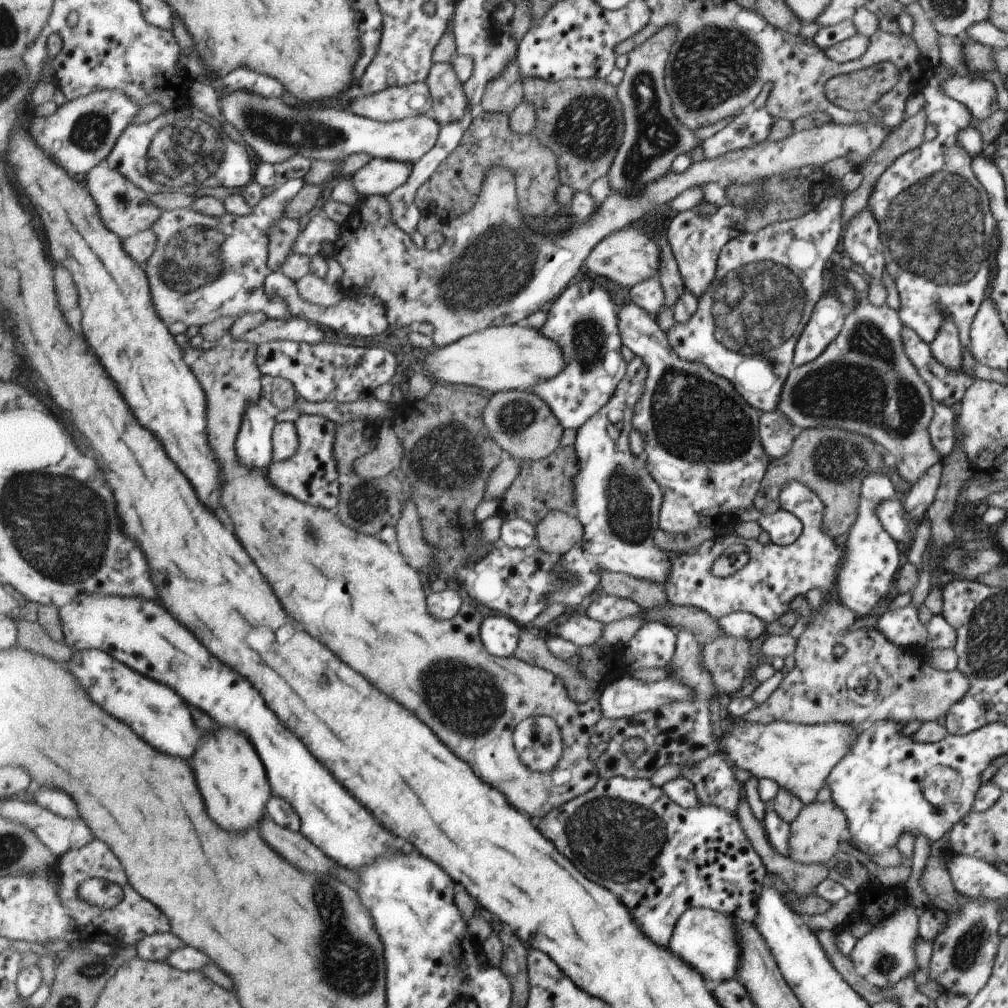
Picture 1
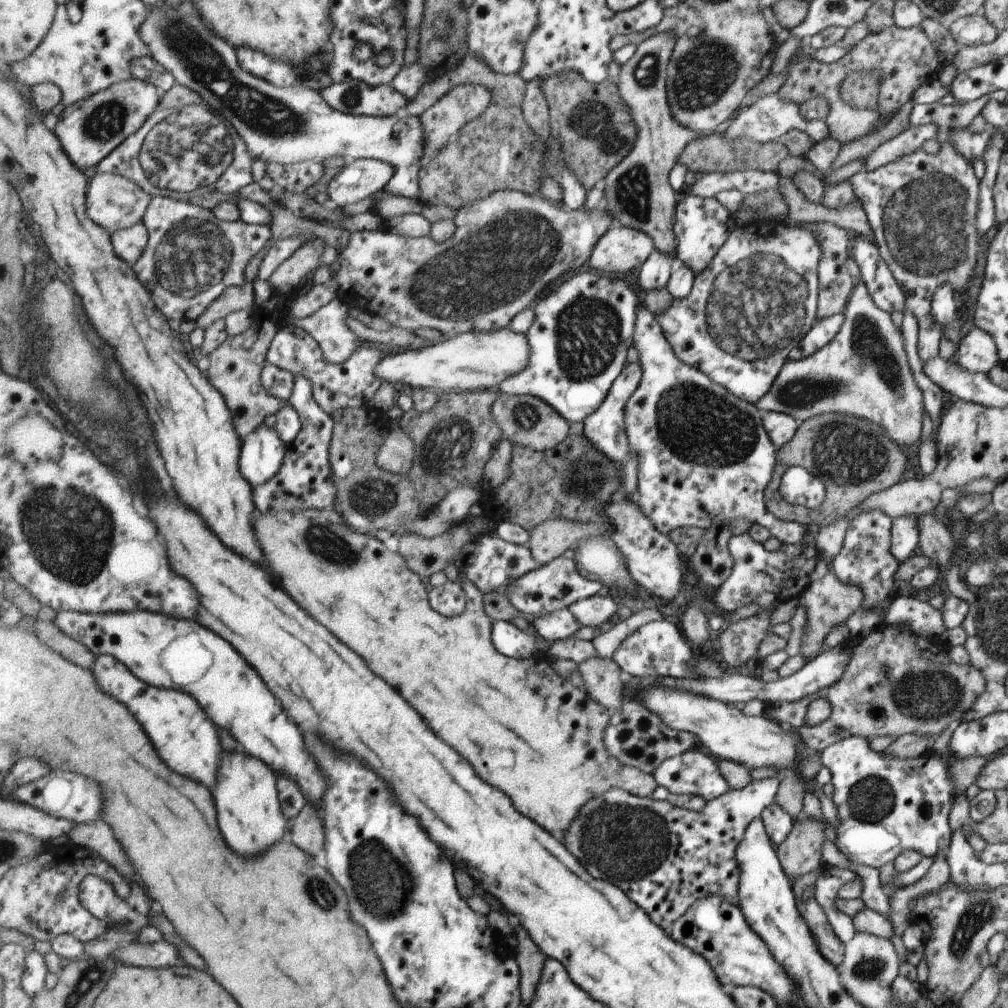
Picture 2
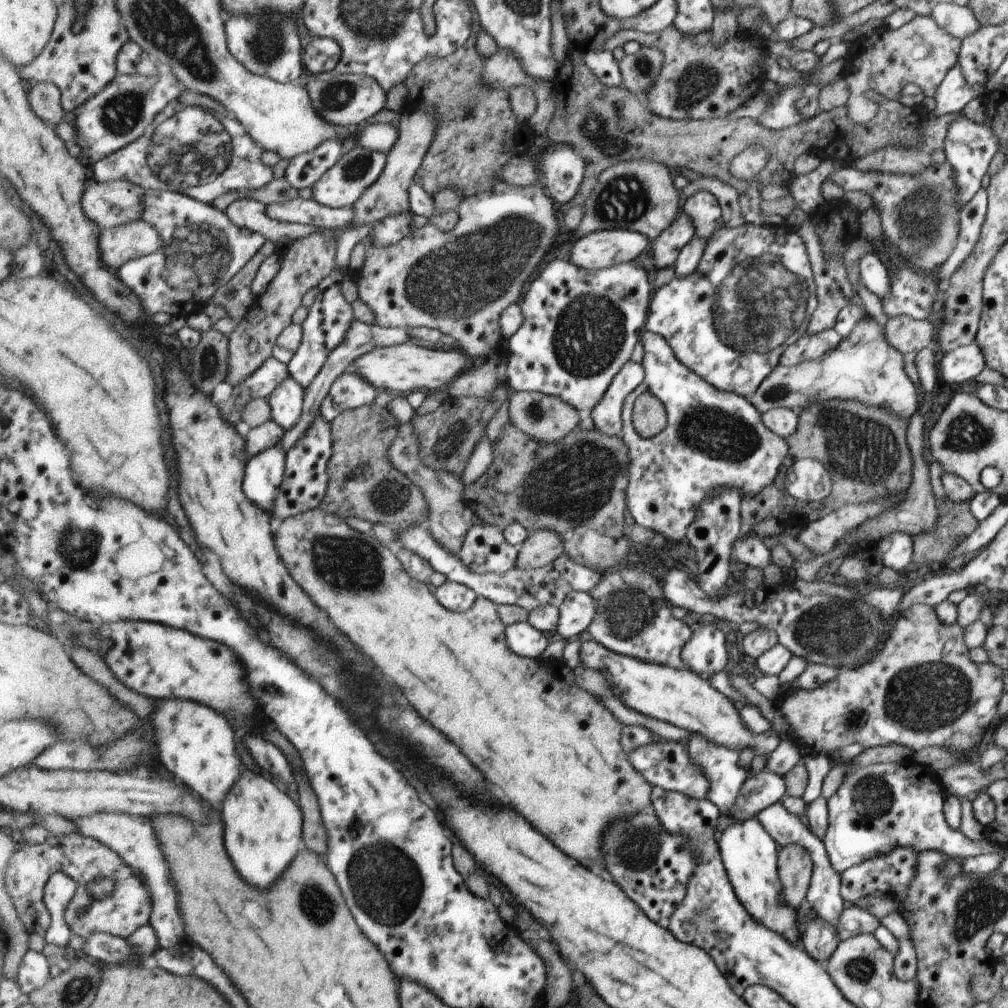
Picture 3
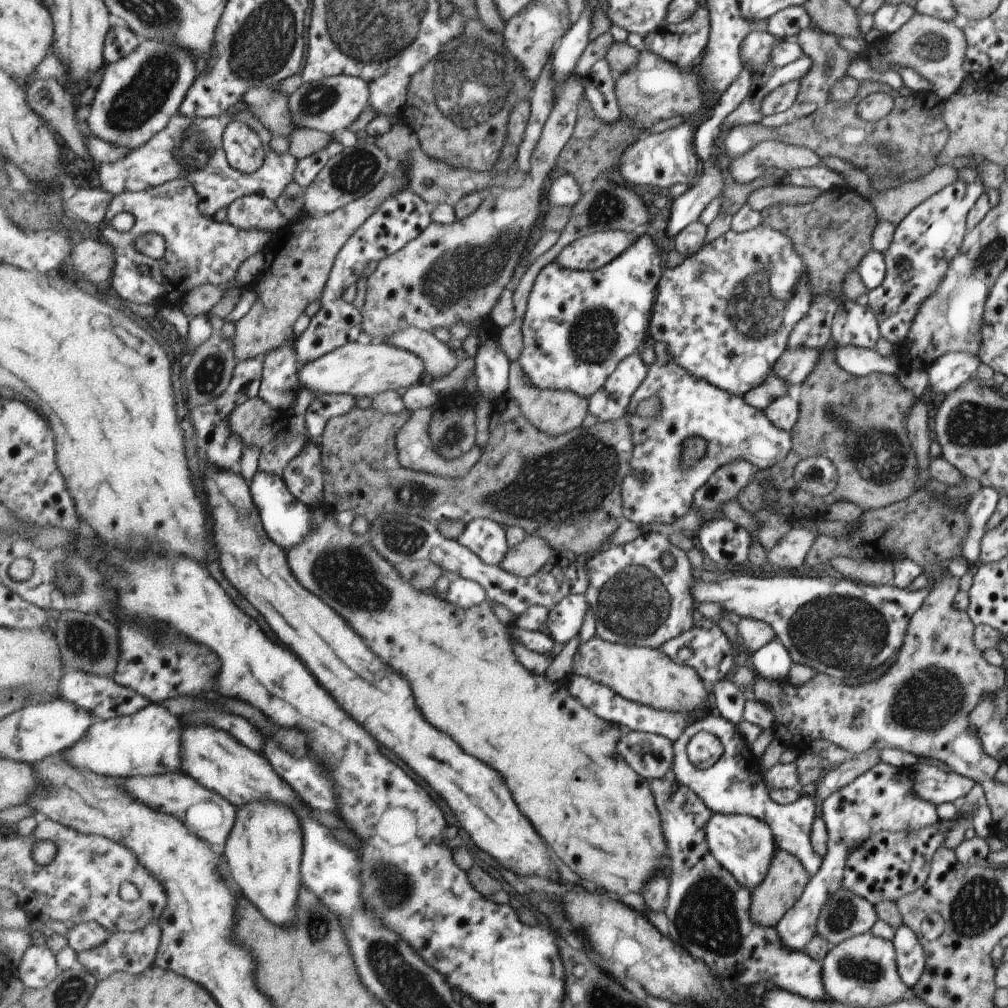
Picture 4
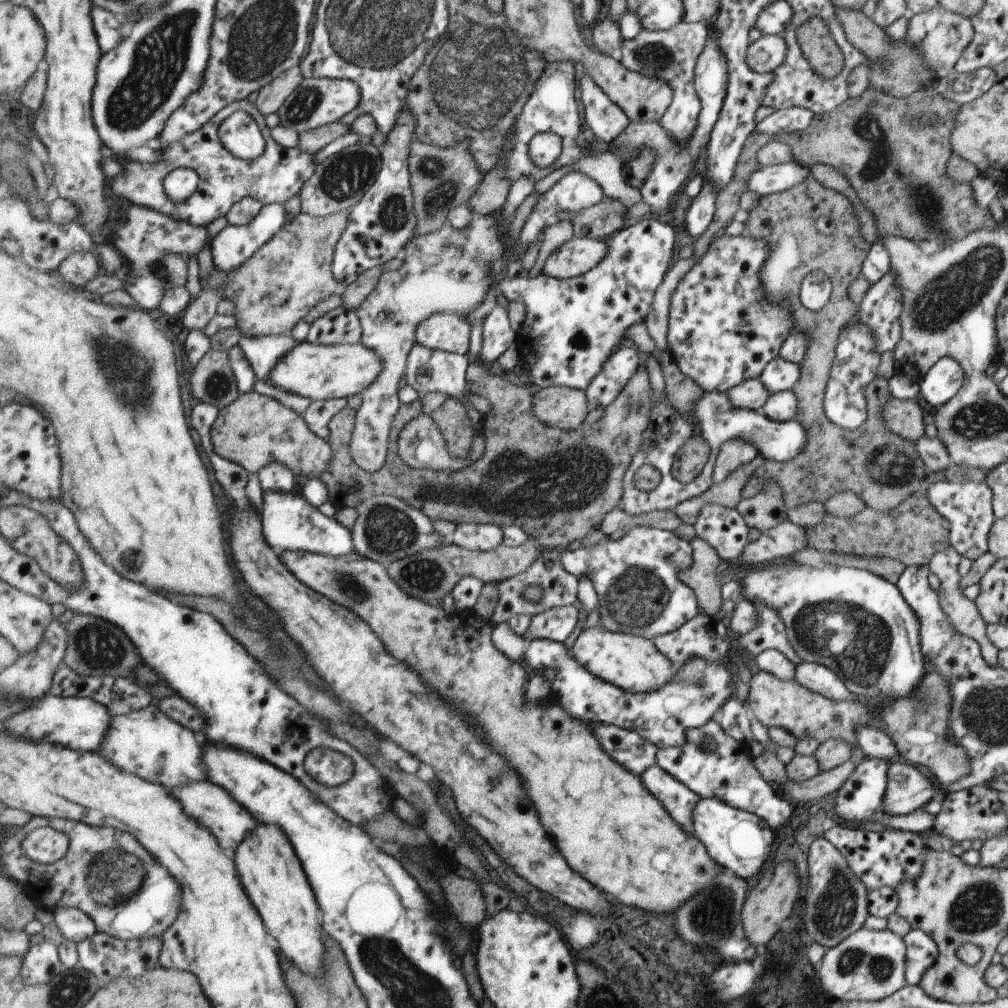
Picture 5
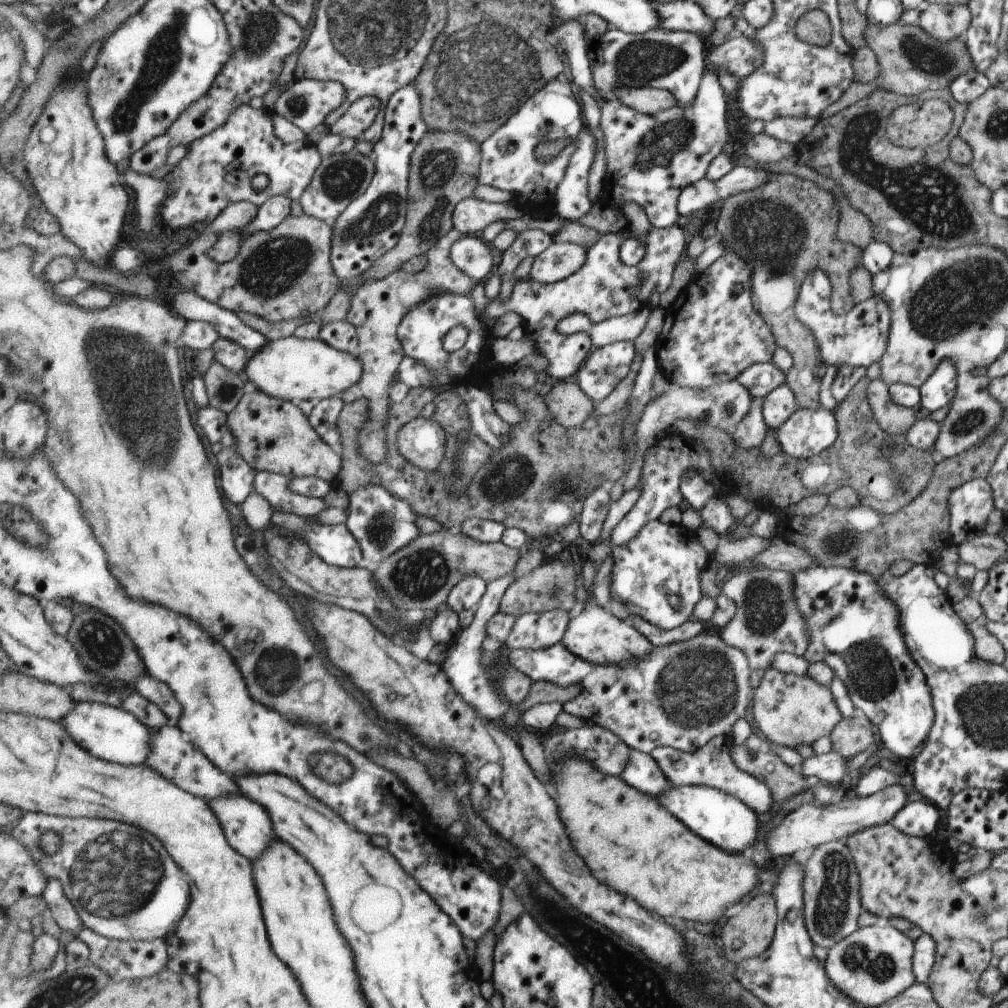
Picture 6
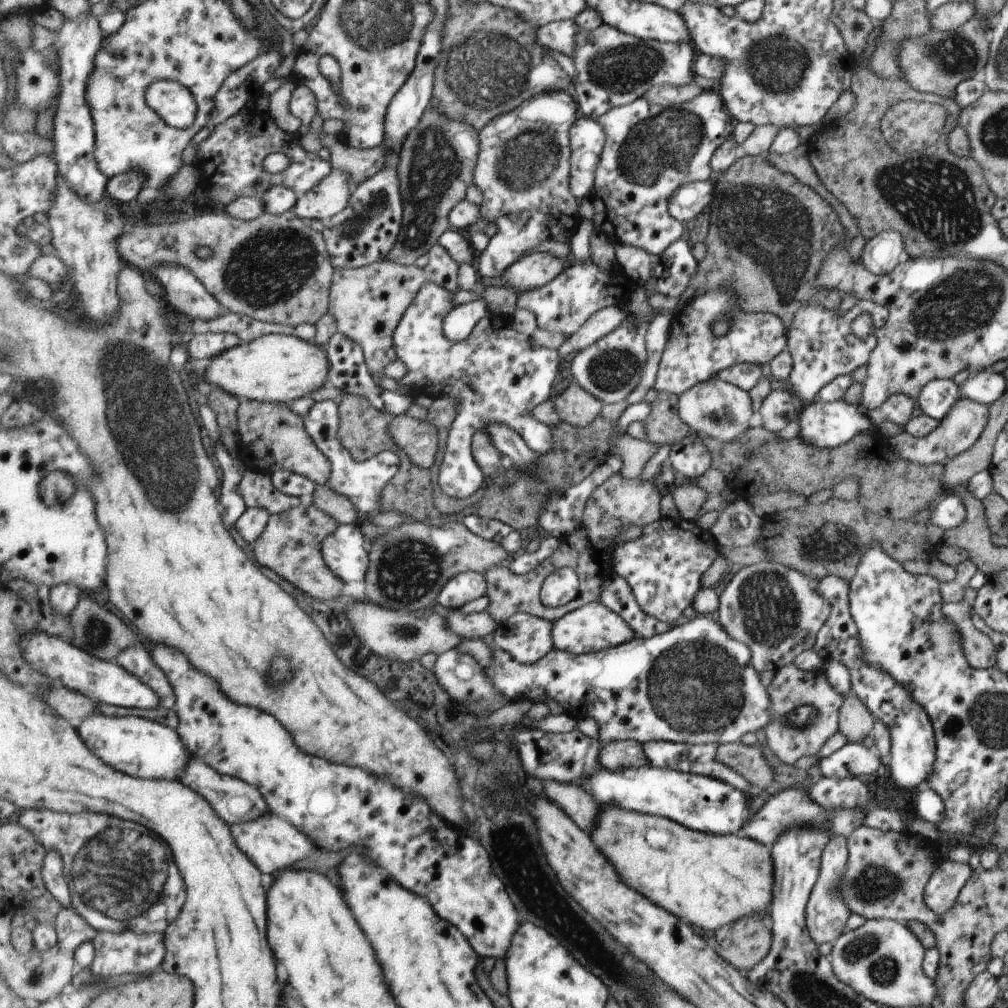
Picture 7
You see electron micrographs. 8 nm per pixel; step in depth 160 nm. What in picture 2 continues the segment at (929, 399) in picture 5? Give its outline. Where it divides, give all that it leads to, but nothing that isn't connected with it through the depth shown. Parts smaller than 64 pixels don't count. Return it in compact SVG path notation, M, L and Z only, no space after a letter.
M975 326L962 337L956 348L955 362L970 373L987 373L1000 360L993 336Z

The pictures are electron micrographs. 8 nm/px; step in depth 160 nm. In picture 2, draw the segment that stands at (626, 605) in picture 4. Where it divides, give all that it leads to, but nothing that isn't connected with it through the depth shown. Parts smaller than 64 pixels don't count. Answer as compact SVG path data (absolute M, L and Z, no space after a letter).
M651 621L641 626L621 642L613 659L622 668L623 673L631 677L699 677L688 667L691 660L689 646L677 626L669 622Z

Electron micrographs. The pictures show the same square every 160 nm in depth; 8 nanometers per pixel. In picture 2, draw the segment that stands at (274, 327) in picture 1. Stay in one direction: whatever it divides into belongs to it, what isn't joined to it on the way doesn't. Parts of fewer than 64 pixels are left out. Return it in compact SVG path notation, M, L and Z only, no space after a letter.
M338 296L315 314L300 319L289 316L285 323L292 322L296 327L306 330L323 349L323 358L328 363L339 364L347 361L353 352L367 343L347 326L348 312L349 304Z

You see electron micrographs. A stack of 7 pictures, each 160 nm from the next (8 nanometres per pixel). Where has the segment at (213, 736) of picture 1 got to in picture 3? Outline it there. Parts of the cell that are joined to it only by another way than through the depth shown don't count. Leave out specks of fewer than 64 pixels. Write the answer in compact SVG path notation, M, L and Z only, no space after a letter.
M245 769L241 782L237 788L233 788L223 806L225 842L229 856L233 856L241 876L259 888L271 888L275 880L289 868L293 858L305 850L304 812L293 796L281 792L269 778L261 776L259 772L255 774Z

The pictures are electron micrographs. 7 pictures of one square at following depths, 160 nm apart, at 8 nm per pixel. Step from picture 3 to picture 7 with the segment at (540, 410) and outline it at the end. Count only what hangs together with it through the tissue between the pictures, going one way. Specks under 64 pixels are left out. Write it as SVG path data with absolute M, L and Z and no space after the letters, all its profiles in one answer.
M574 380L555 397L554 405L557 414L566 423L576 427L588 427L602 414L605 403Z

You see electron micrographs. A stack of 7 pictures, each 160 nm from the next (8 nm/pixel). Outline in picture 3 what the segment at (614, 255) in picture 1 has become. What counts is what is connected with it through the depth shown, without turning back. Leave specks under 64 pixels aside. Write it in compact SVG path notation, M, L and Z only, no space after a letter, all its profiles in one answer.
M605 229L589 233L572 245L569 261L584 269L596 271L630 263L639 258L649 237L627 229Z

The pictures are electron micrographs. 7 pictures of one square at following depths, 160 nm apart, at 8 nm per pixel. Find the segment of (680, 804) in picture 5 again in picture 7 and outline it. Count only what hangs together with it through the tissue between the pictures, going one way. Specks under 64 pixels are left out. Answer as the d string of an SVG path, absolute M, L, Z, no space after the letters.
M635 739L628 741L603 742L604 747L600 756L602 766L615 772L620 769L642 768L648 764L643 743Z

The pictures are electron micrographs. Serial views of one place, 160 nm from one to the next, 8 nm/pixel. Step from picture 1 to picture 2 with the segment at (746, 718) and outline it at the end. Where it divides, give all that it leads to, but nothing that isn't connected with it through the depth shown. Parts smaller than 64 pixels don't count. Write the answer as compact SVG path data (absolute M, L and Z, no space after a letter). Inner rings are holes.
M828 572L823 578L809 584L807 591L798 597L798 604L805 608L805 640L800 644L800 655L810 661L813 657L823 653L823 639L826 632L836 625L844 623L858 607L862 599L861 591L857 587L840 584L834 574ZM880 625L874 632L866 634L855 646L849 650L846 669L841 676L828 687L804 696L796 701L775 701L765 705L763 712L779 724L795 729L807 748L817 754L841 739L857 735L865 739L876 736L901 736L907 734L937 736L950 722L959 722L961 715L975 704L977 698L984 692L987 681L984 676L974 667L956 665L945 656L948 646L934 638L931 648L927 652L927 639L914 635L906 625ZM816 698L824 698L830 704L829 717L814 726L803 723L803 716L807 705Z

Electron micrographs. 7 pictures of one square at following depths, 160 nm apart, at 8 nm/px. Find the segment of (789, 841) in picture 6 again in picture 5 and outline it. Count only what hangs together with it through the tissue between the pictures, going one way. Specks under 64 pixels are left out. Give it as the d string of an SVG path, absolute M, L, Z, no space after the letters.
M888 762L889 779L884 811L890 815L904 815L924 807L931 799L943 795L942 788L928 774L911 763Z

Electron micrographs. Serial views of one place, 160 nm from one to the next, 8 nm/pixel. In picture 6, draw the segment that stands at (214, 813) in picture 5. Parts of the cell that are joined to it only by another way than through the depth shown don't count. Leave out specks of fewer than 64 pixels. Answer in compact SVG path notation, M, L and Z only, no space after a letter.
M225 794L221 798L215 798L209 802L209 806L215 810L217 818L221 820L221 826L225 828L225 836L229 840L229 844L233 844L233 848L237 848L237 852L255 858L257 854L261 854L269 842L273 840L273 824L271 824L271 816L267 812L267 808L255 800L250 800L242 794Z

